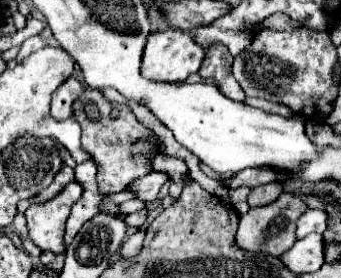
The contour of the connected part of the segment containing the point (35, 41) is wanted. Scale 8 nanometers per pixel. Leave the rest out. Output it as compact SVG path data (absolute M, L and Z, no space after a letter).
M33 36L33 38L27 38L25 42L23 42L23 46L21 46L21 52L19 52L19 56L17 56L17 62L21 62L23 58L27 58L33 50L39 50L43 46L43 40L39 38L39 36Z

